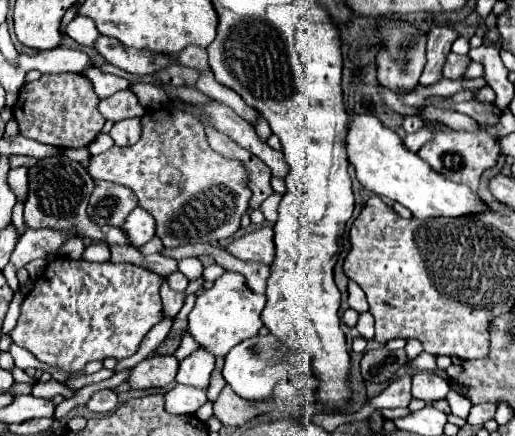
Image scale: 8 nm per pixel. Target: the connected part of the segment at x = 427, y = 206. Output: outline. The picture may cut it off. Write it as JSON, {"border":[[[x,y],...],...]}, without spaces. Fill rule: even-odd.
{"border":[[[350,112],[350,116],[348,116],[348,132],[346,132],[346,156],[348,156],[348,162],[354,166],[354,172],[356,172],[358,182],[366,190],[370,190],[370,192],[374,192],[374,194],[378,194],[382,198],[390,198],[394,202],[404,204],[406,208],[410,208],[410,212],[416,218],[464,216],[464,214],[474,214],[474,212],[480,212],[480,210],[486,208],[486,204],[478,198],[478,194],[474,194],[472,190],[464,188],[462,184],[456,184],[456,182],[446,180],[444,176],[440,176],[438,172],[434,172],[416,152],[410,152],[402,144],[402,138],[394,130],[386,128],[376,116]]]}

